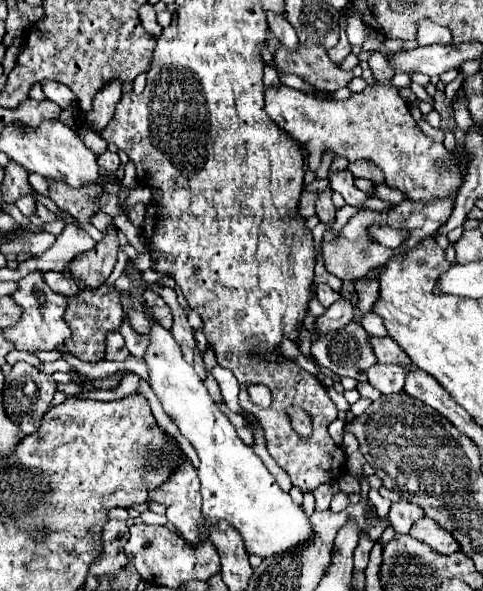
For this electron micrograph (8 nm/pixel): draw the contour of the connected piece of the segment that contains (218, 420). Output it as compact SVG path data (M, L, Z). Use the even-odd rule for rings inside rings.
M152 318L148 340L150 344L144 354L144 362L148 366L148 384L160 400L164 412L178 426L180 434L190 440L200 458L198 478L202 482L204 498L202 512L210 524L226 520L242 534L248 554L258 554L262 558L282 554L300 546L302 540L310 540L312 524L304 514L304 508L292 502L290 494L278 486L254 450L238 438L236 428L210 398L194 368L184 360L172 332L164 330L158 320Z

